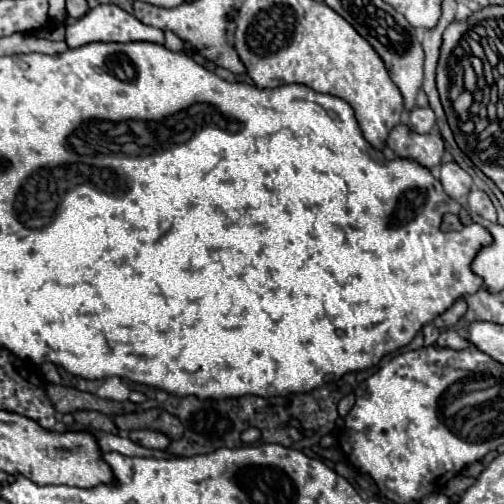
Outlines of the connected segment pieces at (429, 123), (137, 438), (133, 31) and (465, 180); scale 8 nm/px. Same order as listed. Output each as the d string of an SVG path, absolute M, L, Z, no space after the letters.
M415 106L415 110L409 112L407 126L411 126L411 130L415 130L415 132L419 132L419 134L431 132L431 130L435 128L435 114L433 114L433 110L431 110L429 106L427 106L427 108Z
M133 430L129 434L129 440L133 440L139 446L145 448L155 448L155 450L165 450L169 446L169 438L157 430Z
M101 4L93 10L89 10L83 18L67 24L67 40L65 42L69 48L79 48L79 46L85 46L91 42L135 42L135 40L163 44L163 30L139 22L133 14L121 10L119 6Z
M447 162L441 166L441 184L445 192L459 202L463 202L473 188L471 176L457 162Z

